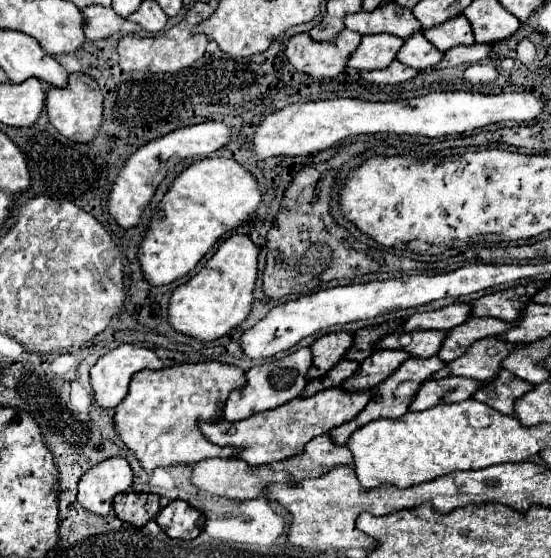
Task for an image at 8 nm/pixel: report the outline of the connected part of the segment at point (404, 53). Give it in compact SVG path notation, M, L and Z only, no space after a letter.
M414 32L412 36L408 36L404 40L404 46L398 50L398 56L396 56L400 62L404 62L406 66L410 68L416 68L416 70L426 70L426 68L432 68L434 64L440 62L442 58L442 52L432 46L422 32Z

